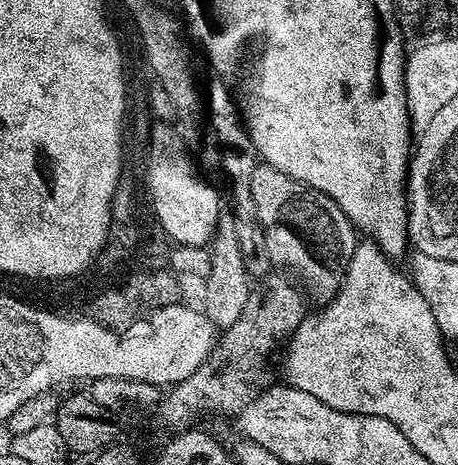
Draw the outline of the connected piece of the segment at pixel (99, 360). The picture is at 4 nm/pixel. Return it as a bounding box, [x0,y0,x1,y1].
[39,309,216,388]

